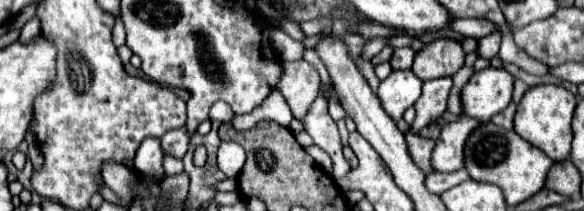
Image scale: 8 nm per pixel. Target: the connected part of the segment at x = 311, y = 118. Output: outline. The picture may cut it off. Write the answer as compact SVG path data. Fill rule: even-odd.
M318 96L312 106L308 108L306 116L300 118L304 124L304 130L314 138L316 146L320 146L324 152L332 158L332 178L344 178L350 172L350 164L342 156L342 144L338 136L336 122L328 114L328 102L324 96Z

